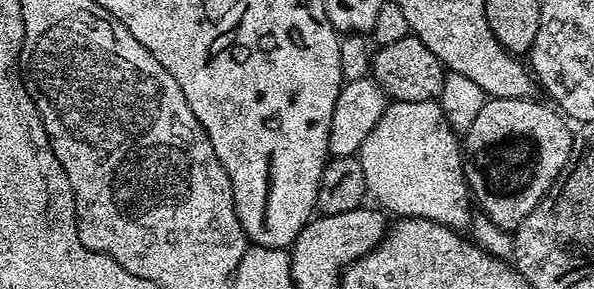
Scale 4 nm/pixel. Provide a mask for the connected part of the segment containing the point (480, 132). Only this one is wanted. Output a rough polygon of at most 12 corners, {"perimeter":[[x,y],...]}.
{"perimeter":[[492,99],[461,143],[478,210],[514,232],[565,169],[568,120]]}

